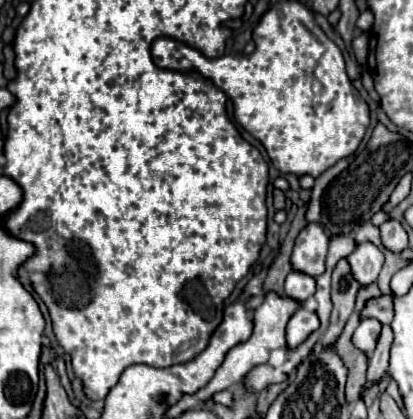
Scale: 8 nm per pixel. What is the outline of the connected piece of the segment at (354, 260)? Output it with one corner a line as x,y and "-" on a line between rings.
361,243
347,257
347,261
351,265
353,279
361,287
367,287
367,285
375,283
377,277
379,277
379,271
381,271
381,265
383,265
383,253
373,243

